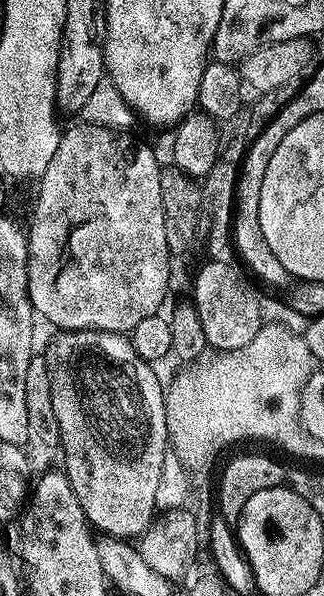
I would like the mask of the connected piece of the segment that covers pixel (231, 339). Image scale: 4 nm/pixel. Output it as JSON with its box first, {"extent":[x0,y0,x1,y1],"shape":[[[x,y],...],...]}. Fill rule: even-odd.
{"extent":[191,261,263,353],"shape":[[[209,261],[198,271],[197,278],[193,281],[191,304],[197,309],[199,323],[203,323],[205,343],[210,350],[230,353],[247,347],[247,343],[259,335],[263,318],[261,297],[257,294],[256,287],[258,288],[247,276],[246,270],[237,263],[232,265],[229,261]]]}

